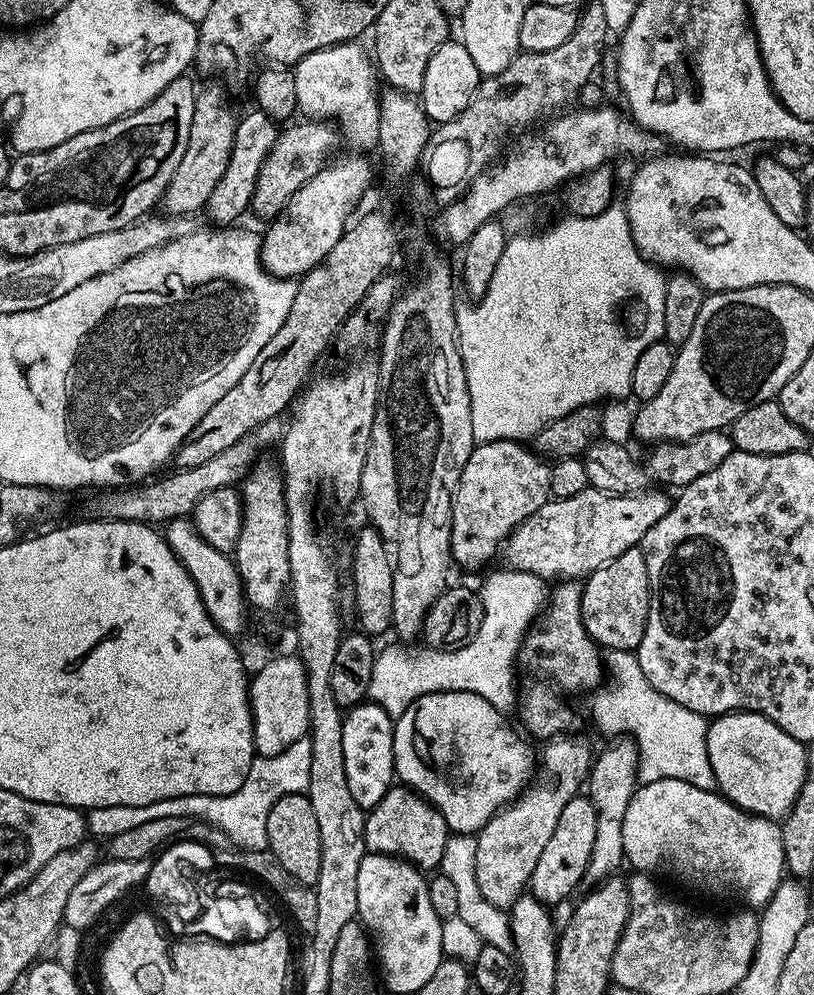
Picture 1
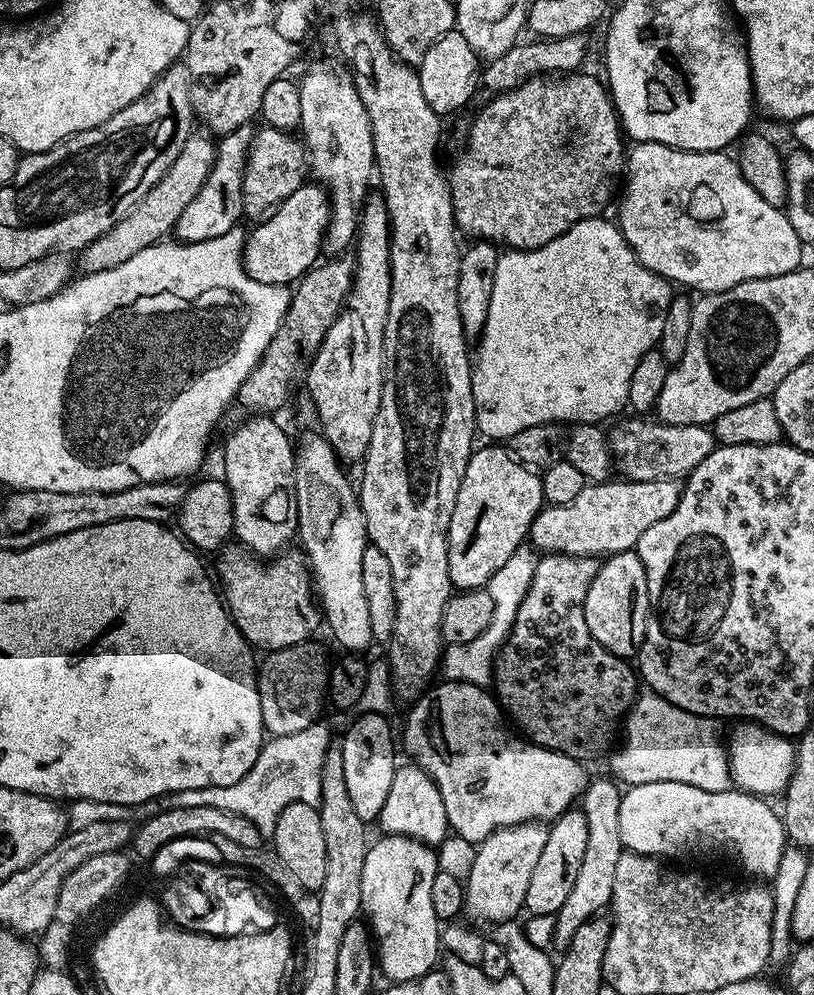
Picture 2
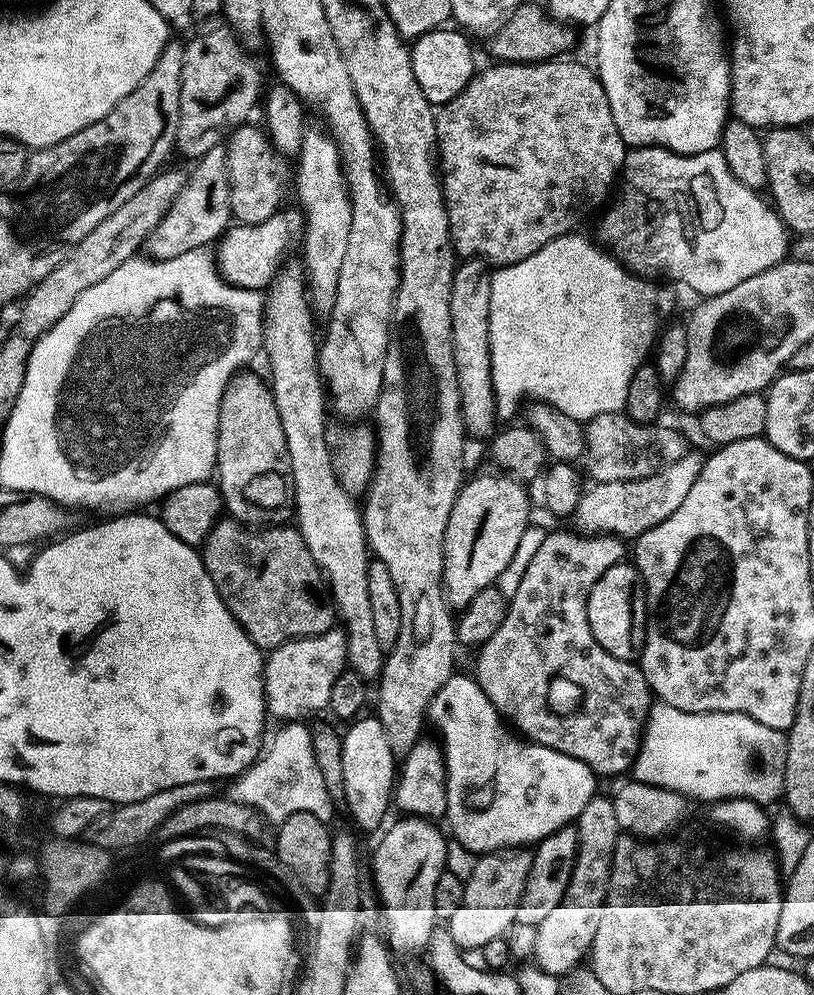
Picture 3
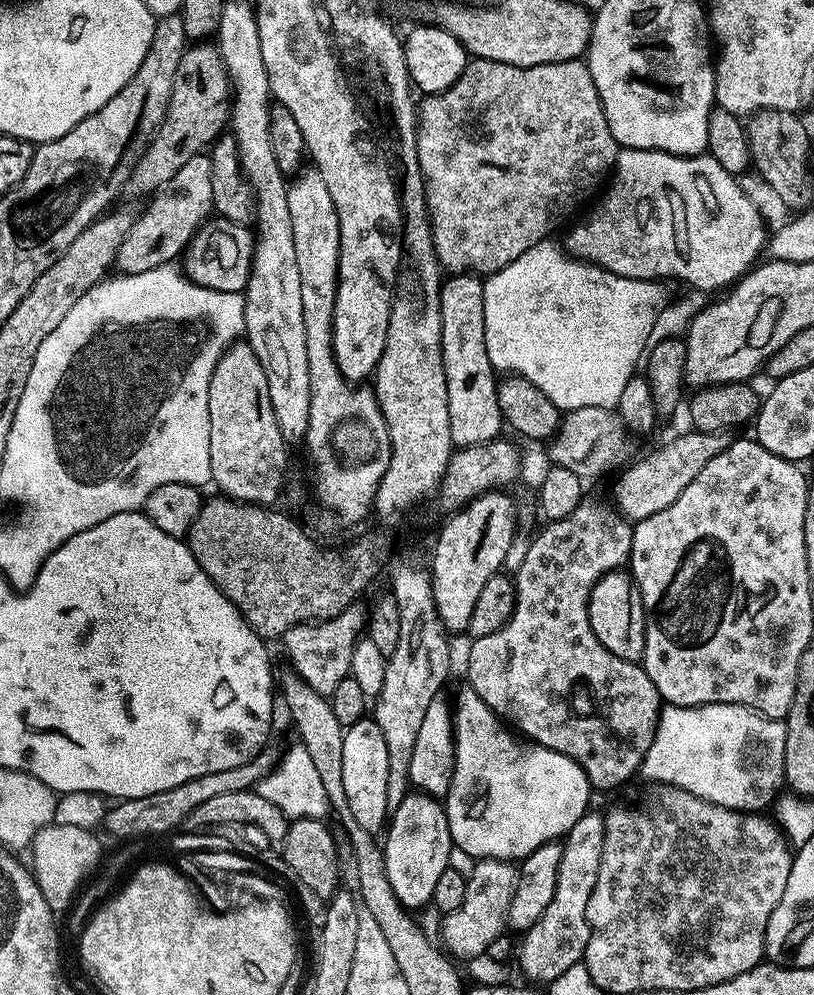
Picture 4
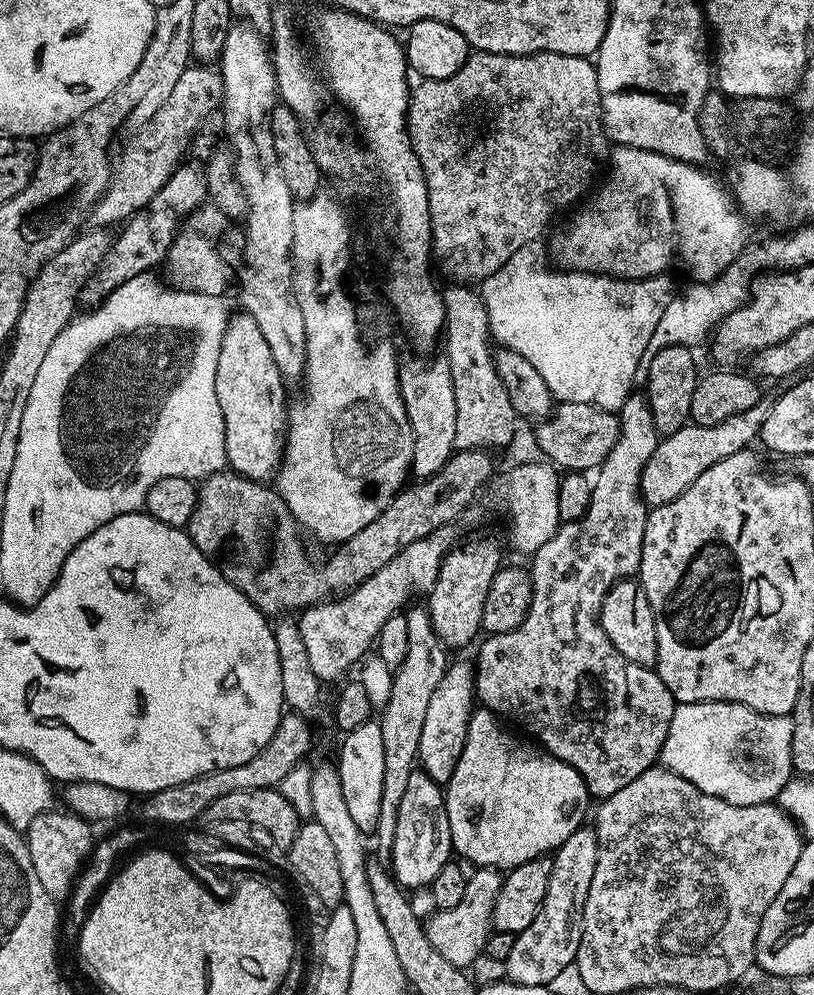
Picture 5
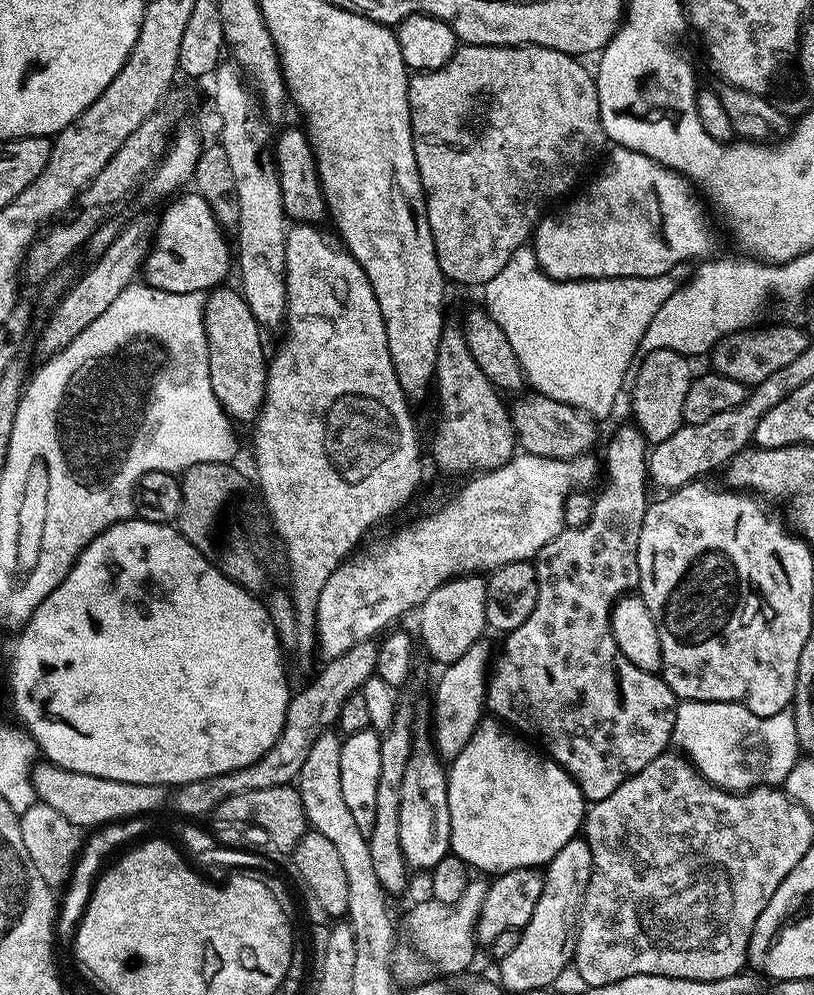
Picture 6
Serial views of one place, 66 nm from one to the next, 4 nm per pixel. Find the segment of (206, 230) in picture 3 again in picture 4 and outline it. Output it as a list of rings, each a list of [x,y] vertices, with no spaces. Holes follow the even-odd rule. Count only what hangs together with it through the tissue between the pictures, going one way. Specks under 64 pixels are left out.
[[[201,154],[190,158],[190,162],[186,162],[186,166],[182,166],[182,170],[178,170],[178,174],[174,174],[174,178],[170,178],[170,182],[151,200],[153,201],[149,204],[148,210],[133,221],[130,234],[126,236],[126,242],[122,242],[122,250],[118,250],[116,255],[115,267],[123,275],[142,274],[146,270],[171,265],[175,261],[172,259],[176,255],[179,257],[192,243],[201,226],[208,223],[216,207],[211,155]]]

